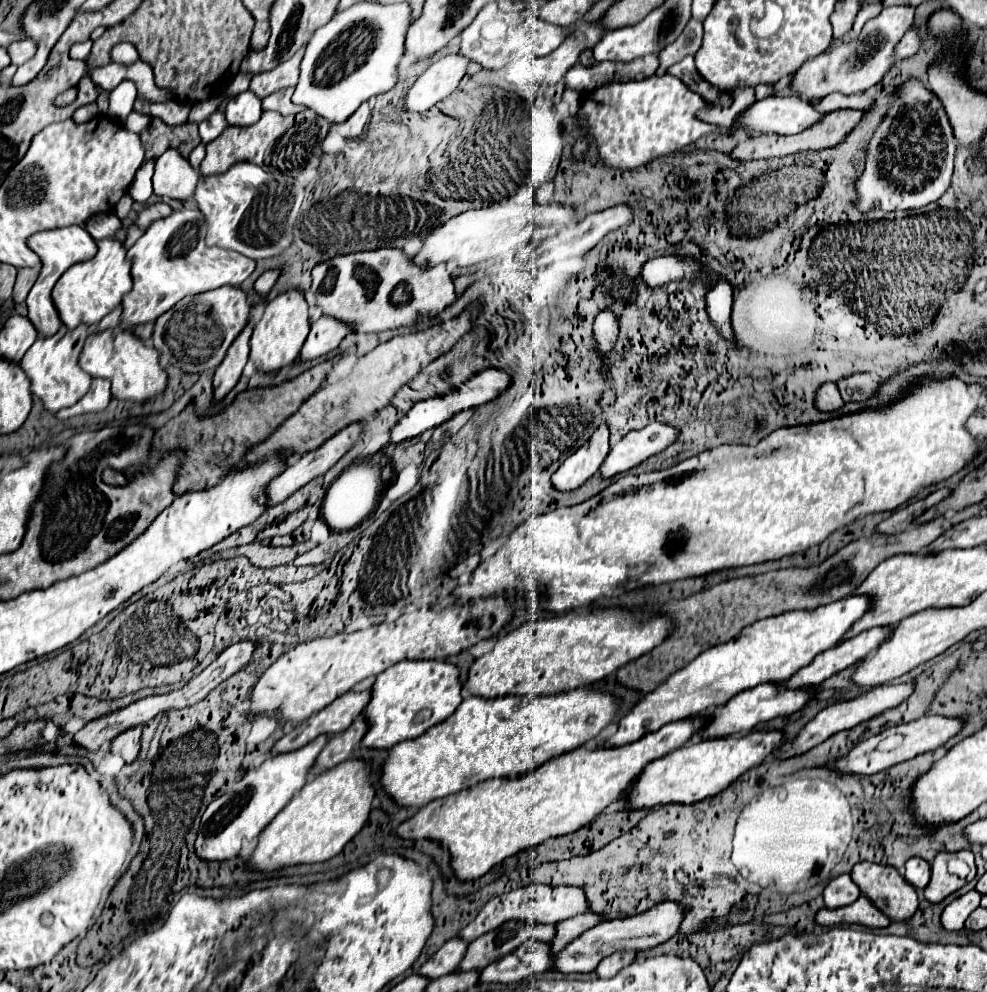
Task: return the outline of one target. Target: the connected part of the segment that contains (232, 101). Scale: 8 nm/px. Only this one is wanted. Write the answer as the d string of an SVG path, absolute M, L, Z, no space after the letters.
M246 90L246 92L238 94L238 96L228 98L228 104L226 104L224 114L226 114L228 124L250 126L262 114L262 100L254 92Z

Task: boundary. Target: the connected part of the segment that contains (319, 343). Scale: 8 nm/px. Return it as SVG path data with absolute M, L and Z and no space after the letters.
M322 316L320 320L312 322L312 330L306 338L306 344L300 350L298 362L308 362L308 360L314 360L314 358L326 356L328 352L336 350L340 346L342 338L350 332L352 330L350 330L348 324L334 320L330 316Z

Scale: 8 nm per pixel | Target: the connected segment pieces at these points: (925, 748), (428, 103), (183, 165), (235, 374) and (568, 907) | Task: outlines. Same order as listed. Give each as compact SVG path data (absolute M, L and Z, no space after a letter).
M922 716L920 720L908 722L908 724L900 724L900 726L892 726L882 730L880 734L856 744L844 758L840 758L836 762L836 770L840 772L854 772L854 774L876 774L882 772L894 764L900 764L904 760L910 760L918 754L930 752L930 750L938 750L940 746L944 746L952 736L956 736L962 728L966 726L966 720L962 716L958 718L950 718L950 716Z
M448 54L430 64L430 68L408 90L406 110L424 112L450 96L464 78L468 62L470 60L462 54Z
M166 150L158 160L152 176L154 194L170 196L176 200L188 200L198 184L198 170L192 168L188 158L182 158L178 150Z
M250 320L246 324L242 334L238 334L234 344L230 346L230 352L226 354L222 364L216 368L216 372L214 372L214 396L216 396L216 400L226 396L234 388L234 384L238 382L238 378L248 362L248 356L250 356L252 328L254 328L254 320Z
M528 884L524 888L516 888L508 894L496 896L492 898L482 912L466 926L458 932L460 938L464 940L476 940L478 936L498 928L502 922L506 920L526 920L528 924L532 922L540 922L540 924L556 924L562 922L566 918L578 916L588 912L586 908L586 892L582 892L582 888L570 888L570 886L548 886L548 884Z

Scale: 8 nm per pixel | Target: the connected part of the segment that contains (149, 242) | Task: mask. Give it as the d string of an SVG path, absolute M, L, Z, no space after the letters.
M200 210L172 212L170 216L160 218L148 226L144 236L128 250L128 256L134 260L134 288L122 300L122 328L130 330L134 324L154 322L160 314L170 310L188 294L208 292L226 284L240 286L254 272L254 260L248 260L246 256L232 250L208 248L204 236L206 222Z

